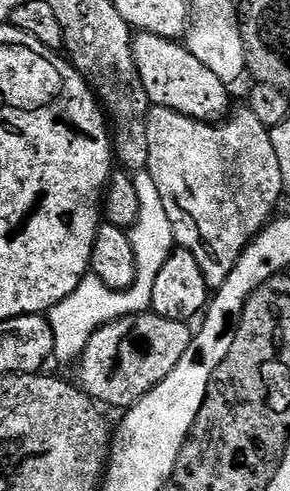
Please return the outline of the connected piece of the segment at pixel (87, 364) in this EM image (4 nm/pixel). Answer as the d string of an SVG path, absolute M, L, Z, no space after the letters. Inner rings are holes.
M152 313L117 319L114 323L103 325L87 341L76 364L76 382L81 390L106 408L134 407L147 392L155 389L155 385L173 372L179 361L183 361L183 353L187 353L194 334L194 328L188 322L171 321Z

